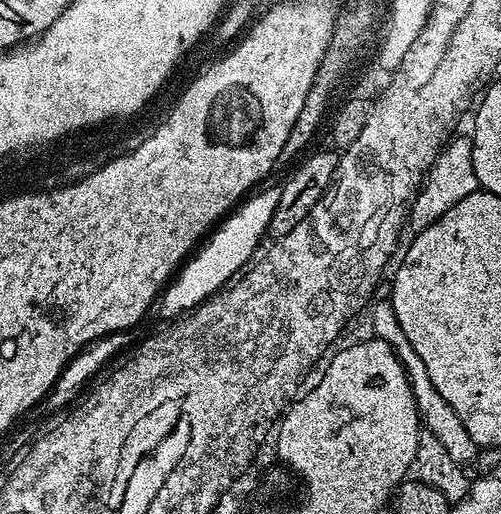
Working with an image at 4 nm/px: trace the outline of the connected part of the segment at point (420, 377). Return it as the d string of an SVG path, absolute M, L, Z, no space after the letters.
M392 301L376 302L372 303L371 309L368 311L368 314L370 313L369 322L373 325L372 333L388 344L397 353L398 360L403 364L405 373L409 376L411 392L417 405L422 427L428 433L433 434L435 440L439 440L439 444L443 444L443 448L447 448L447 452L451 452L451 460L469 464L473 457L473 461L478 457L479 448L471 440L467 428L463 428L463 420L459 420L459 416L455 416L455 408L451 408L451 404L447 404L447 400L443 400L443 396L439 396L439 392L435 392L435 384L431 384L431 376L427 376L427 368L423 365L423 360L419 360L419 356L415 356L415 352L411 348L411 340L407 340L403 328L399 328L399 316L395 316Z

